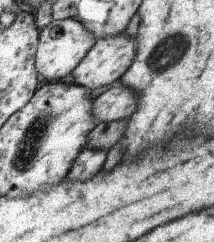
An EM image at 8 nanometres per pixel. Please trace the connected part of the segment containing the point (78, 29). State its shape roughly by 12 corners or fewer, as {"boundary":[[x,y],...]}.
{"boundary":[[75,18],[38,37],[40,84],[67,77],[96,42]]}

